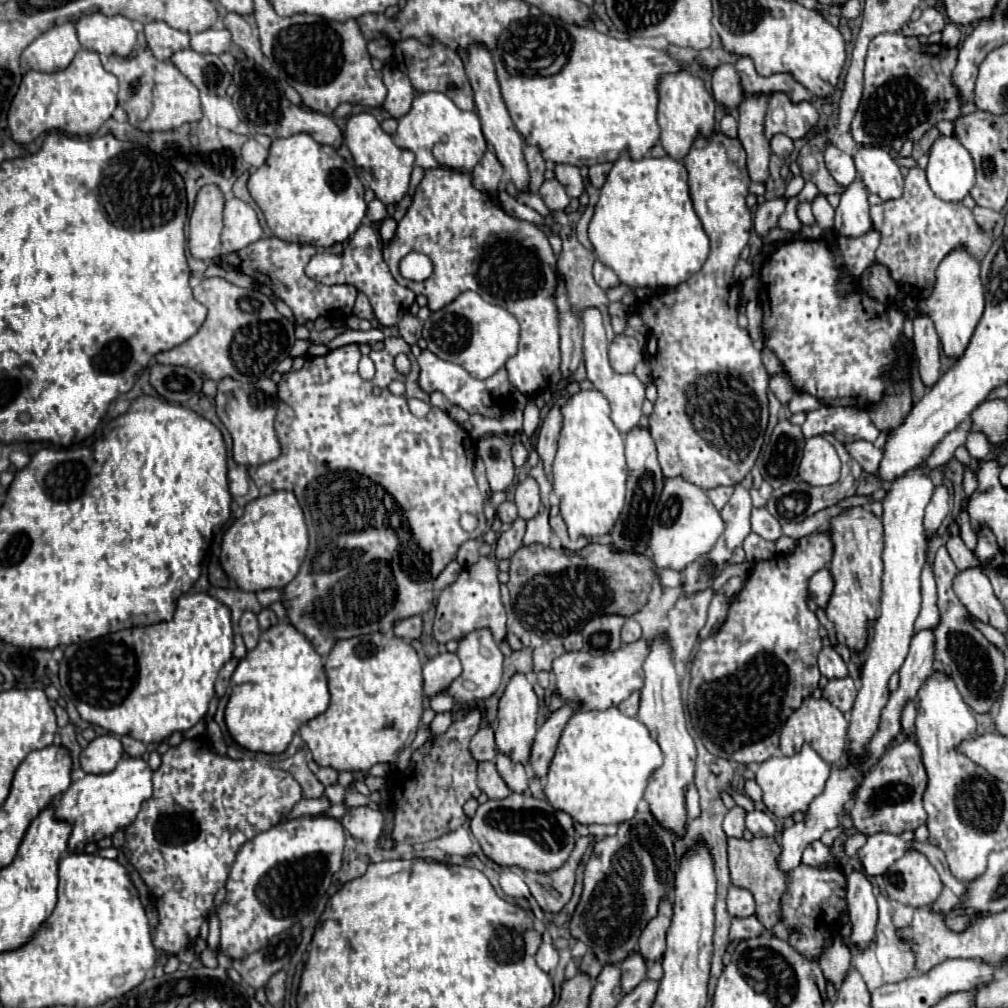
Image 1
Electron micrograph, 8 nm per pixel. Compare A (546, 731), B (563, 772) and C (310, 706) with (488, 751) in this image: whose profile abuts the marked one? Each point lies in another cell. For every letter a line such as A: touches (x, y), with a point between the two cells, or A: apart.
A: apart
B: apart
C: apart

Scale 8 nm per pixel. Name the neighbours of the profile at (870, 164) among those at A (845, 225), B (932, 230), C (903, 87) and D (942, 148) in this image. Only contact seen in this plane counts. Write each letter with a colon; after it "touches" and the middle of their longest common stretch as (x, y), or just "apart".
A: touches (863, 183)
B: touches (902, 192)
C: touches (875, 146)
D: apart

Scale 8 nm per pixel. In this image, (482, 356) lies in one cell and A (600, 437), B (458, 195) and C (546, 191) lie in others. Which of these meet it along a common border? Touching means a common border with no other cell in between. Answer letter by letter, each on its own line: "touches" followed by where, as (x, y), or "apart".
A: apart
B: touches (490, 303)
C: apart

